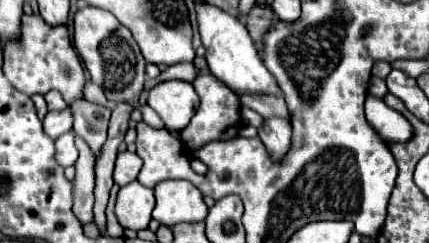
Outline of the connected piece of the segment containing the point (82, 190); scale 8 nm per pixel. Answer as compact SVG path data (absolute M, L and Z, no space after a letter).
M74 133L74 143L78 147L78 161L74 163L76 167L76 177L74 177L74 205L72 211L82 223L92 221L92 205L94 205L94 153L88 147L80 135Z

